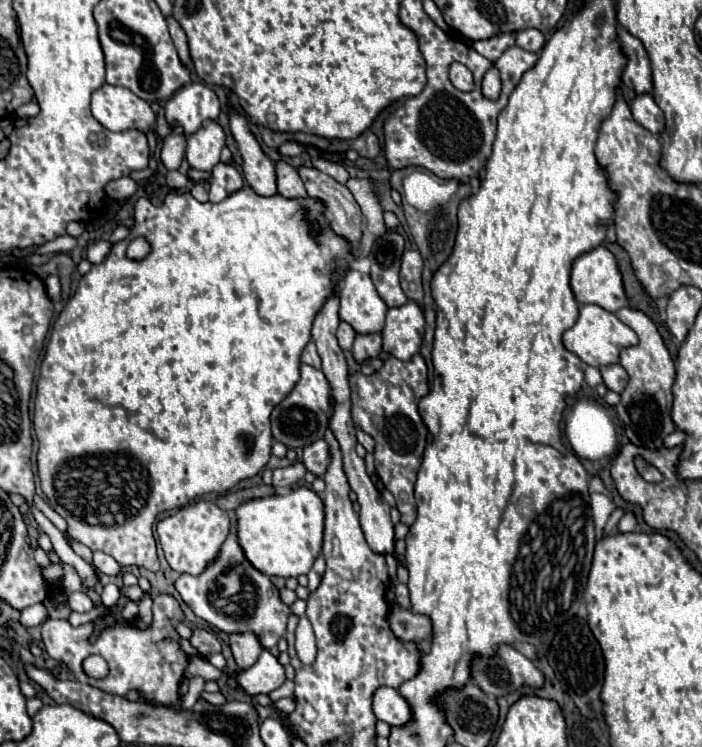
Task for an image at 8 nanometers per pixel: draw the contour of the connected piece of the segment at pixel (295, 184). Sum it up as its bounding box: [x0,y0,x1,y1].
[275,161,307,197]

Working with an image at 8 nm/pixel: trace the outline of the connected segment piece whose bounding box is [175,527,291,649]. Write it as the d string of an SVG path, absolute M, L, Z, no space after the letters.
M231 527L227 539L223 541L219 555L211 561L201 575L183 573L175 587L181 599L191 607L191 611L205 619L209 625L217 627L219 631L233 635L233 633L253 633L263 649L271 649L277 641L285 635L287 619L291 615L289 605L285 605L279 597L279 589L269 581L269 577L257 571L245 557L243 547L237 541L237 533Z

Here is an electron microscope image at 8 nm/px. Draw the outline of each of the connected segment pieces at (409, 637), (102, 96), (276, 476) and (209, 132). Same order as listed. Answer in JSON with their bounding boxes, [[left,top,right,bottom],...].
[[389,607,431,643],[91,83,155,133],[273,463,305,489],[187,121,225,171]]

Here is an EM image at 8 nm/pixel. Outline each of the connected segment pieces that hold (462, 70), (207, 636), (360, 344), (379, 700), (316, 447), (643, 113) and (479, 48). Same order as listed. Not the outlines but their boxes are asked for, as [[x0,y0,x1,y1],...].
[[449,63,473,91],[191,629,221,655],[351,333,381,363],[373,687,411,727],[301,439,331,477],[631,95,665,135],[473,33,515,61]]

